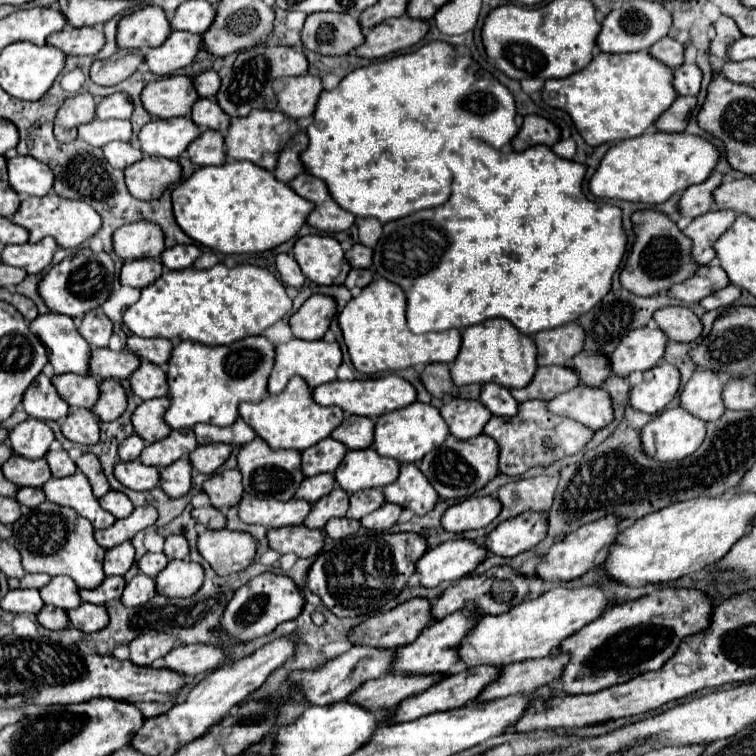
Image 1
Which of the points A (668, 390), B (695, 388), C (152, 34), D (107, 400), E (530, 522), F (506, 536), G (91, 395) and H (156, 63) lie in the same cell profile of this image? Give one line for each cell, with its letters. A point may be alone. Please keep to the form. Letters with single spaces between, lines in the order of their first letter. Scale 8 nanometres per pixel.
A
B
C
D
E F
G
H

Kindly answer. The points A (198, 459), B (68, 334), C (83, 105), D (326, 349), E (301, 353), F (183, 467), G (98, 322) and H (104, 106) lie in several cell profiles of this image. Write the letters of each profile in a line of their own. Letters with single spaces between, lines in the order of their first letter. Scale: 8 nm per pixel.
A
B
C
D E
F
G
H

